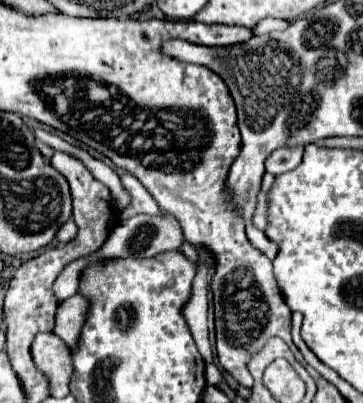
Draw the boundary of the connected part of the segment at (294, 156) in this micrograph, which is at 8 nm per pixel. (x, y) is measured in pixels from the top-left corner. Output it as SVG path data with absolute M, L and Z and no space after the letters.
M301 145L275 149L269 155L269 173L279 175L279 173L285 173L285 171L295 169L299 165L299 161L301 161L301 155L303 155L303 147Z

